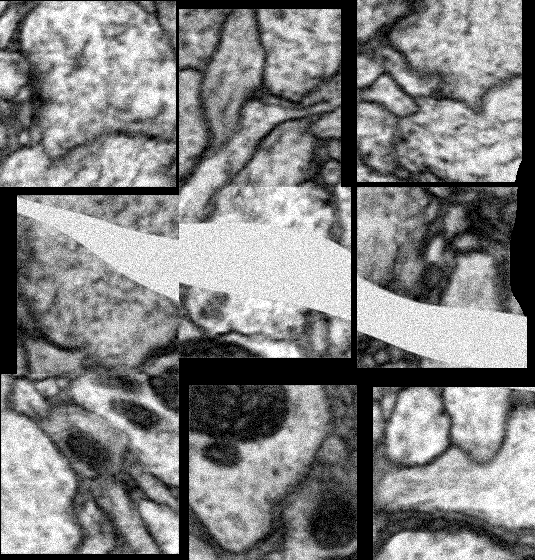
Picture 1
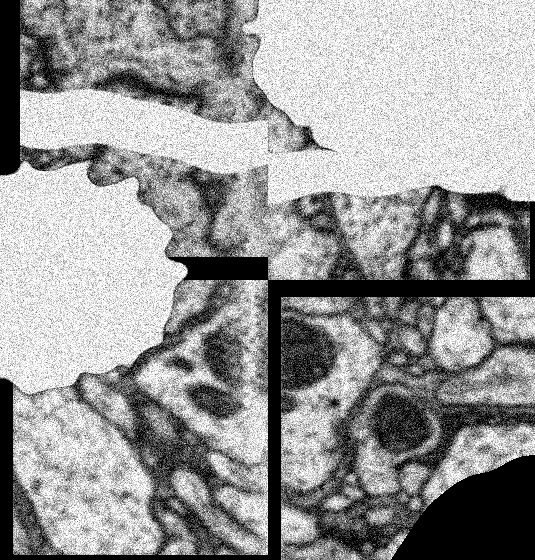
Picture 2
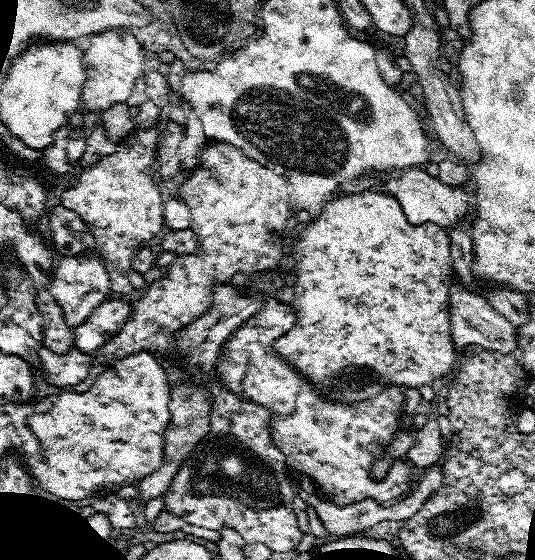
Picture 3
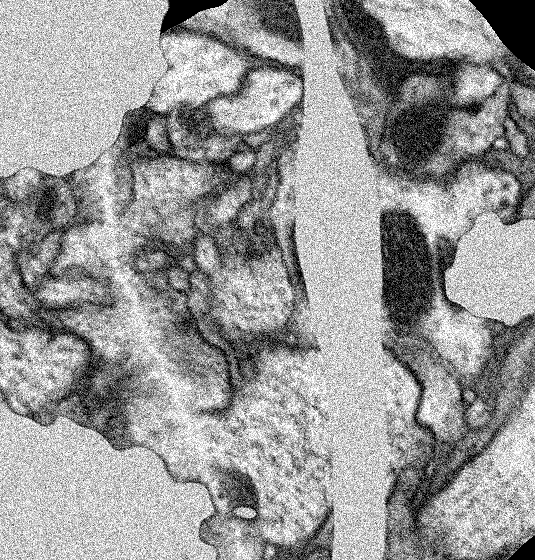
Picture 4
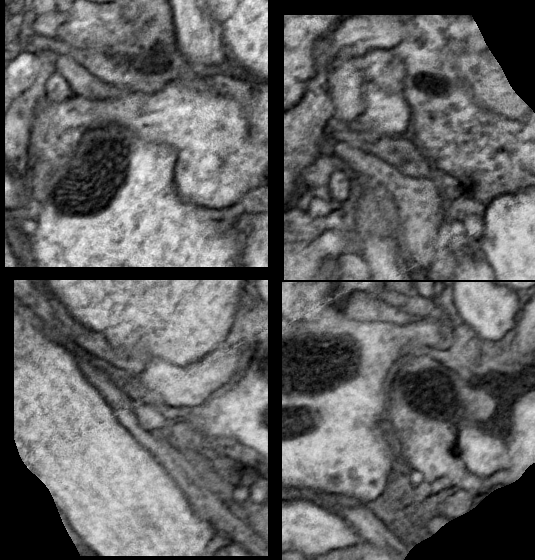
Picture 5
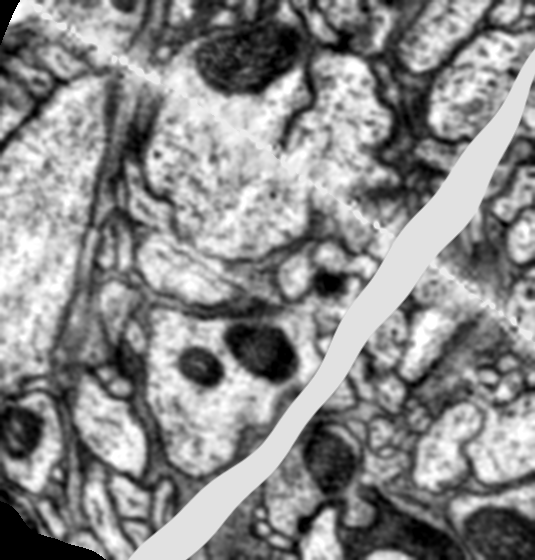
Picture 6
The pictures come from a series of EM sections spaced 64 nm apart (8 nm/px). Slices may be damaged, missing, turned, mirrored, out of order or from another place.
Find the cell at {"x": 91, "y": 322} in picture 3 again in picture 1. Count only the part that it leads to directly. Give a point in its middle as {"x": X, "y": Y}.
{"x": 327, "y": 126}

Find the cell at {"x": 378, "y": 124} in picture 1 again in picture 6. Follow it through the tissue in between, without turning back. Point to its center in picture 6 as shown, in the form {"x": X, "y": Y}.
{"x": 523, "y": 241}

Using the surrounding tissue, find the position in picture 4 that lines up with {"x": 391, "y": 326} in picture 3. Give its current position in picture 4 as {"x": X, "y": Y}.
{"x": 288, "y": 481}

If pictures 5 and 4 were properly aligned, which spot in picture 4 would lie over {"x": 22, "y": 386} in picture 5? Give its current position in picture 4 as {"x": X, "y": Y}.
{"x": 466, "y": 546}

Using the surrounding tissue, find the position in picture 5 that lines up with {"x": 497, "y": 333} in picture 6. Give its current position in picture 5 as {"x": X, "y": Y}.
{"x": 422, "y": 197}

